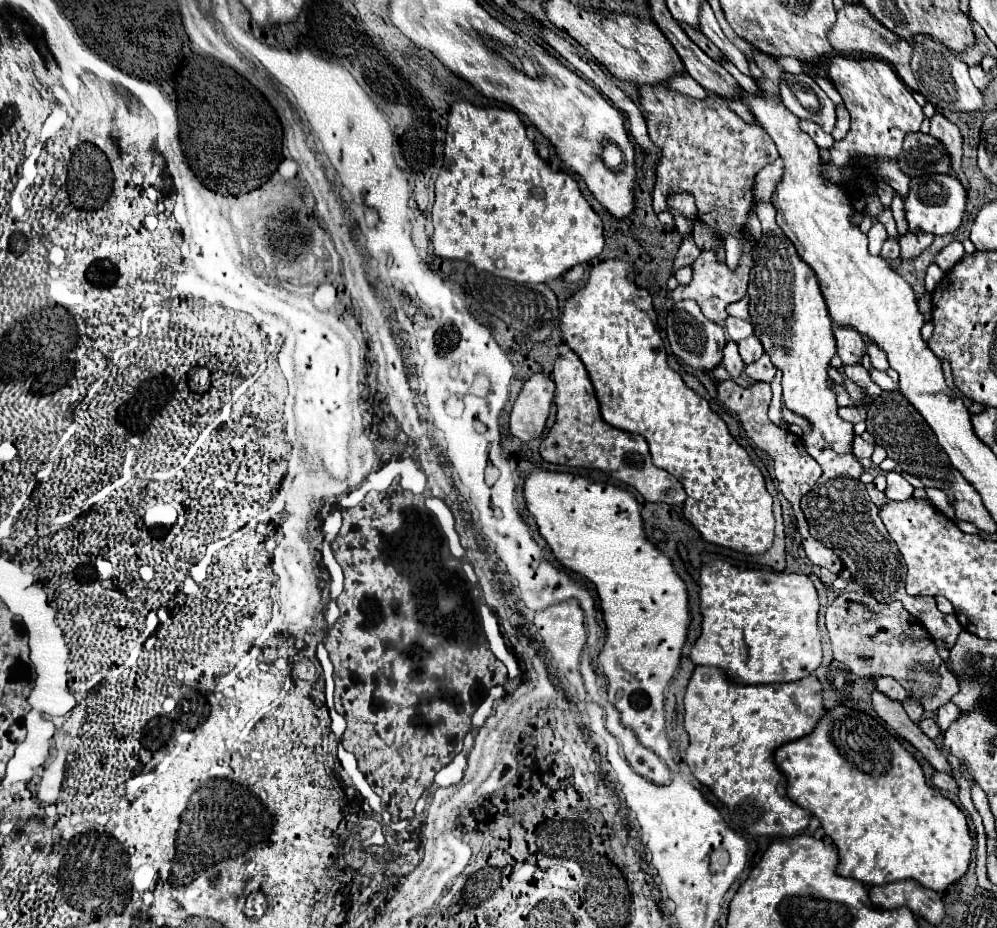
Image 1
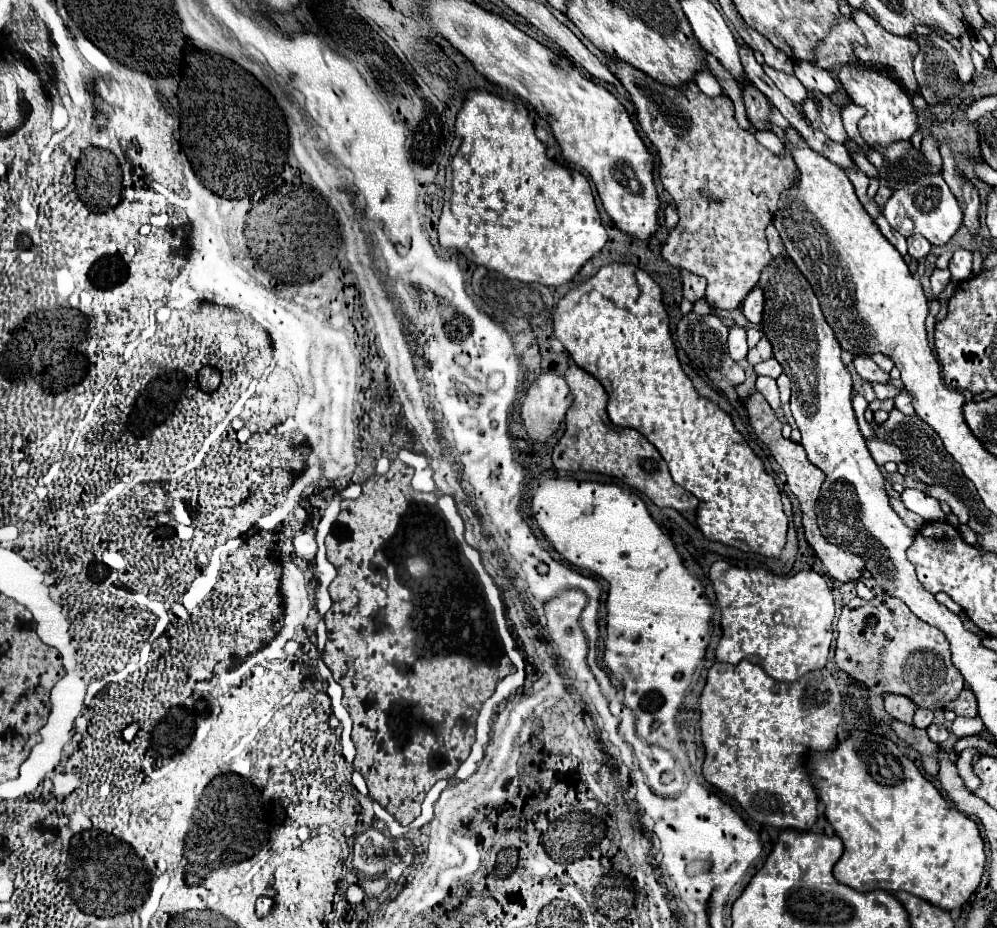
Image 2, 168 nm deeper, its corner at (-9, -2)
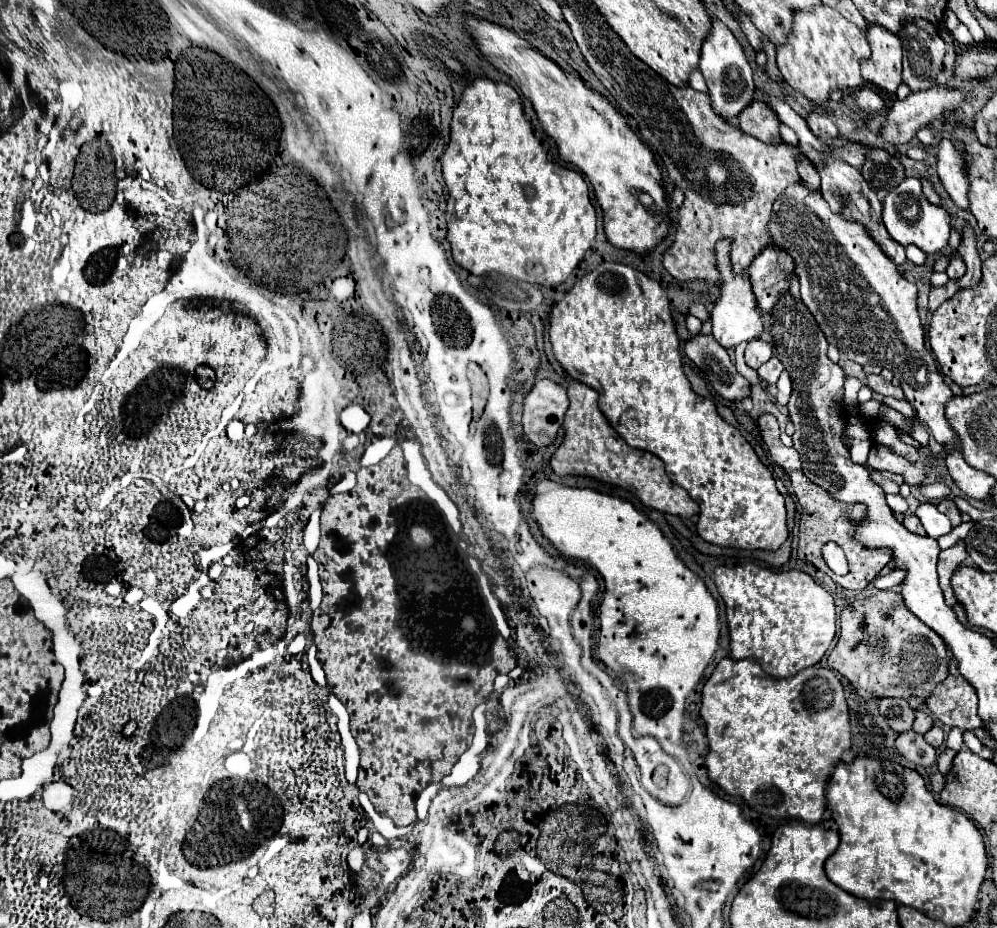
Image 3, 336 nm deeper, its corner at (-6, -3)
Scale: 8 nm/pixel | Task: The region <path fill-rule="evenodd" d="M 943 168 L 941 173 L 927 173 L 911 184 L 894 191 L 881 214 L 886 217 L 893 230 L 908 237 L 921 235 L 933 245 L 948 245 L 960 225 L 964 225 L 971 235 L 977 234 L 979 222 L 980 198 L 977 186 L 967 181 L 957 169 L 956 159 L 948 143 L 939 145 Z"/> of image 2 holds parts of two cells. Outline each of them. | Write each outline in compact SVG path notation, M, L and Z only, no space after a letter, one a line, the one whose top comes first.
M948 143L940 144L939 148L943 161L941 176L960 204L963 212L963 225L971 235L975 235L981 227L979 222L980 198L977 186L961 175L961 172L957 169L957 160L954 158Z
M927 173L911 184L894 191L881 208L893 230L908 237L921 235L933 245L948 245L960 225L963 225L963 212L954 194L950 191L941 173Z

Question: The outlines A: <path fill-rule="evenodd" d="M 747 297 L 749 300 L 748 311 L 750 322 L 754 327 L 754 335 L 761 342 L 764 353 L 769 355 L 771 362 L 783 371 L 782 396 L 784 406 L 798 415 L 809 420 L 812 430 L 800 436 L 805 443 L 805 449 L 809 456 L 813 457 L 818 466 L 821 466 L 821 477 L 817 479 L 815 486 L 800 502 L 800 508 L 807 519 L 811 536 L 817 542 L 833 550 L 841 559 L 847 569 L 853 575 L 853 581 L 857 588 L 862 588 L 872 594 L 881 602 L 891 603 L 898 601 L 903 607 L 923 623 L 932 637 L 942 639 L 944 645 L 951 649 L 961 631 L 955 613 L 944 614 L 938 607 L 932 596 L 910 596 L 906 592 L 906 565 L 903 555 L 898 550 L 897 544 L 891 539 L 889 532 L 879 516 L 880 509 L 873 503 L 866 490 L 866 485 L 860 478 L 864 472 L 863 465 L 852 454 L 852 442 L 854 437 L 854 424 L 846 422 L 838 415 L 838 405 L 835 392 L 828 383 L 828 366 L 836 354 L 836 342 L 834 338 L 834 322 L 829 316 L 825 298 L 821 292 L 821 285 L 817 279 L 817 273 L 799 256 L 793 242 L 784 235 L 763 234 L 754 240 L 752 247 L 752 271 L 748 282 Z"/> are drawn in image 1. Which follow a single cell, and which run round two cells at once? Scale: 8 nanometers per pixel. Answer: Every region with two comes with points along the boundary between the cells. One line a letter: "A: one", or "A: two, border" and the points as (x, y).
A: one

